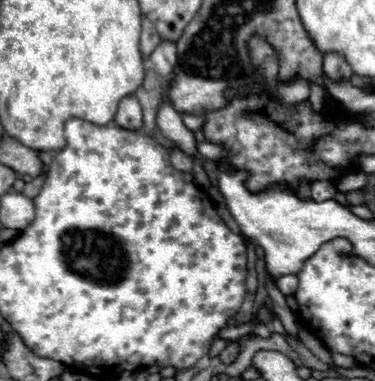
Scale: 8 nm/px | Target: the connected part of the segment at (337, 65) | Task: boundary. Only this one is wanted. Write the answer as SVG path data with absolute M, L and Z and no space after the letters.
M326 53L324 55L324 75L336 83L340 81L348 81L352 77L352 69L348 67L348 63L336 55L336 53Z

